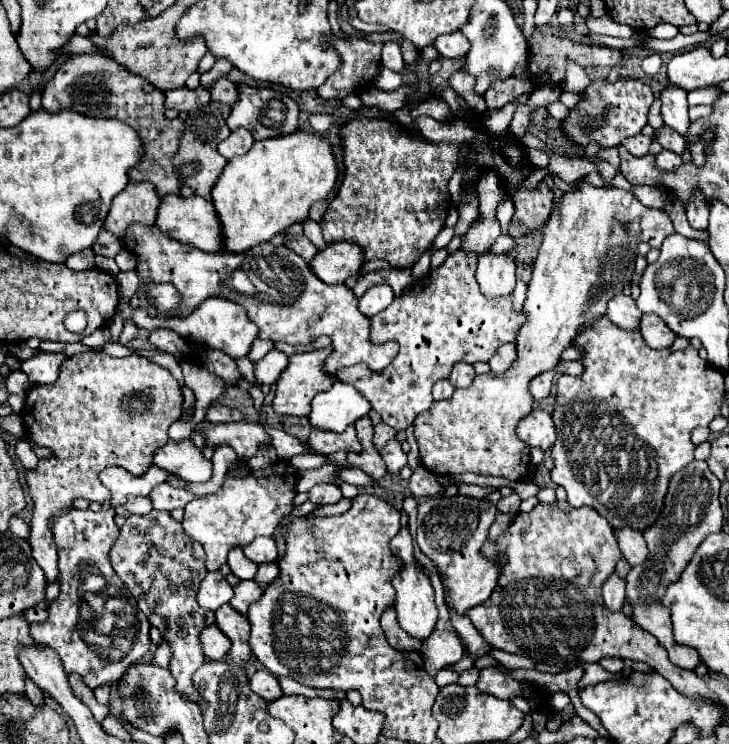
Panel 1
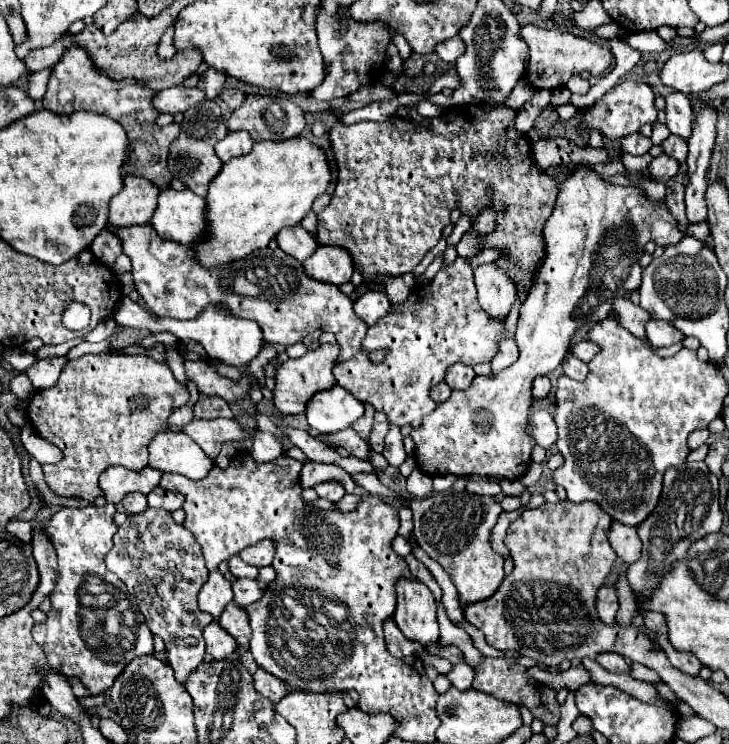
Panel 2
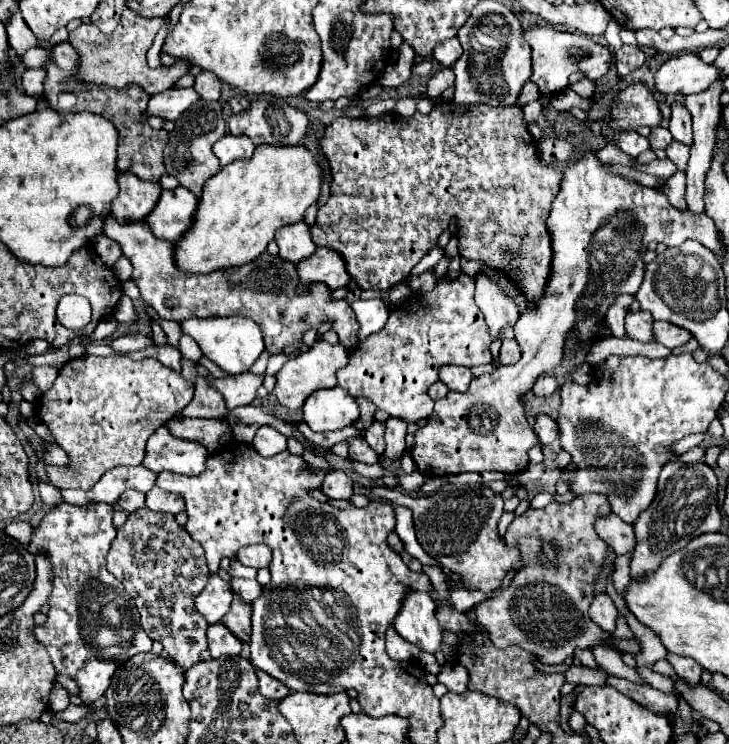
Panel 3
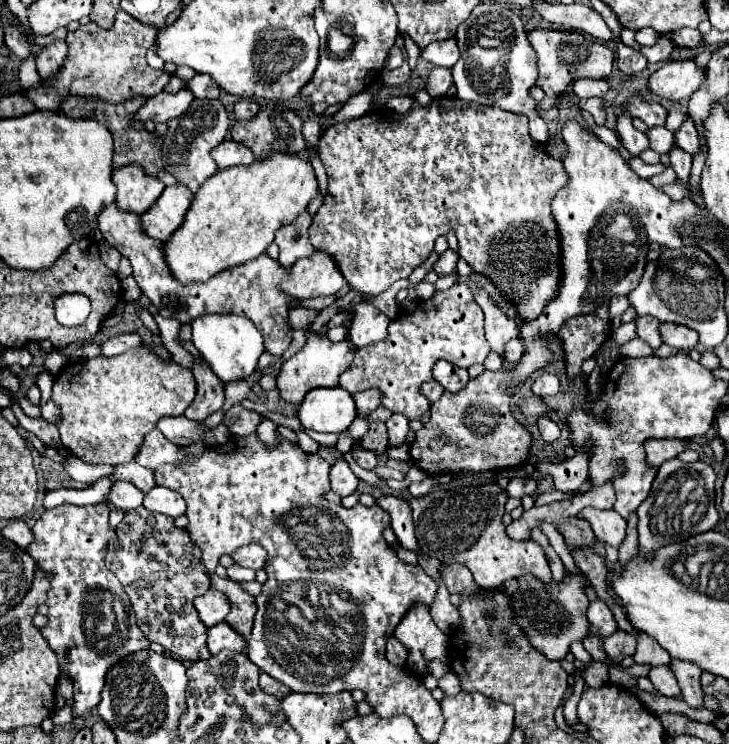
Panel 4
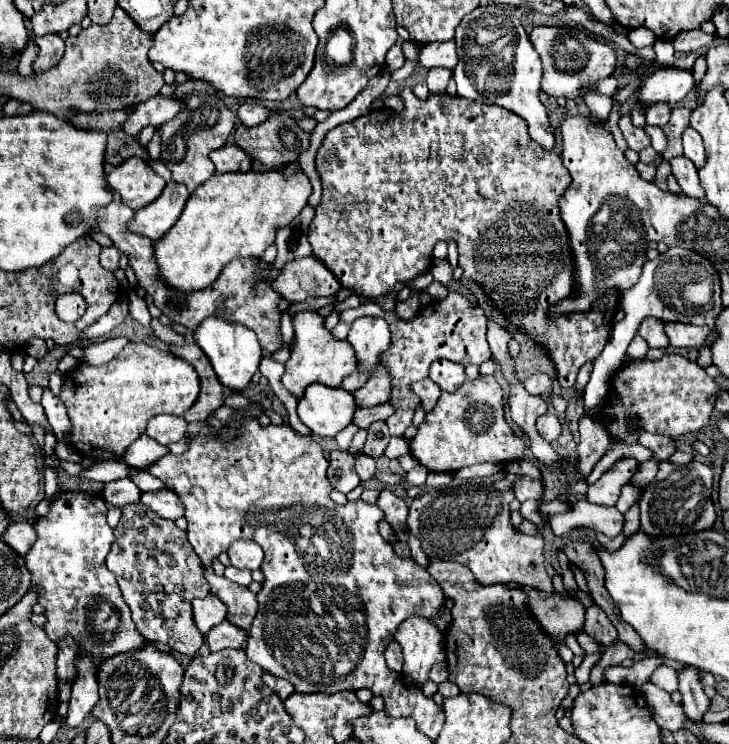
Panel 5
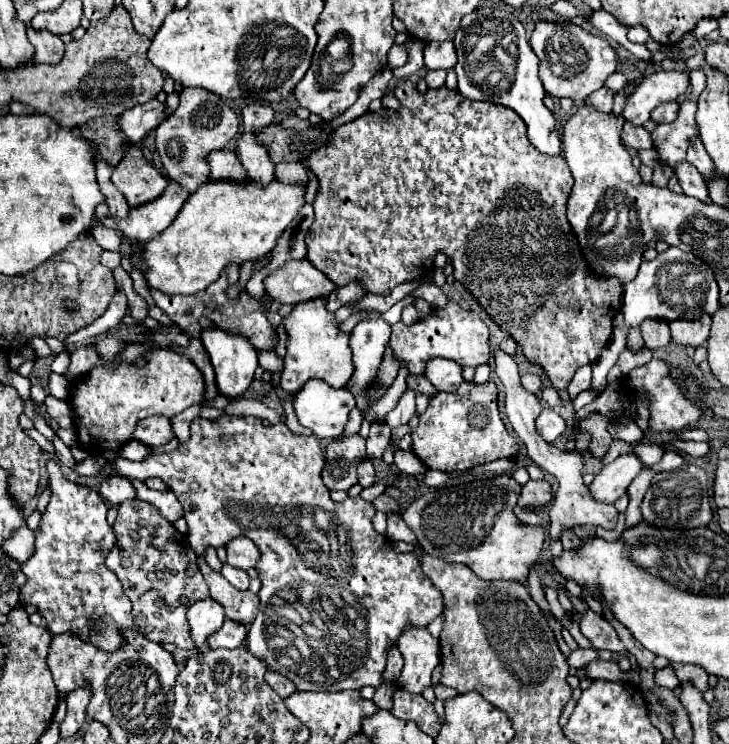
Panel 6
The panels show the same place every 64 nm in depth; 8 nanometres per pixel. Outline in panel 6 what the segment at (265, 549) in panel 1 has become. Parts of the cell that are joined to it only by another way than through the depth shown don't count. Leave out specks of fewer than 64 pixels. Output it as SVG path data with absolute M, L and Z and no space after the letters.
M234 538L226 544L226 552L228 552L228 564L240 570L250 570L254 568L254 564L260 558L260 552L256 548L256 544L248 538Z

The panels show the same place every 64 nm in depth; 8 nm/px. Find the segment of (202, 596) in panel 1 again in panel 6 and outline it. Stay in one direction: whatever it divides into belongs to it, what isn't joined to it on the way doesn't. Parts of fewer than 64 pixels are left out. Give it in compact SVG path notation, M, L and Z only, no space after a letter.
M212 598L200 600L188 608L186 618L190 624L190 636L194 644L200 648L206 644L206 638L212 632L220 630L220 624L224 622L224 608L220 608L220 604Z

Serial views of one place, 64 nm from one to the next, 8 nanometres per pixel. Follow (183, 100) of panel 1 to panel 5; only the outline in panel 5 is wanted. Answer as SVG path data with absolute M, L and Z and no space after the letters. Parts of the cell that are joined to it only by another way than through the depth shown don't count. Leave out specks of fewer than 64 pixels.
M154 96L142 104L136 104L124 124L124 132L130 136L136 136L144 126L158 128L164 122L172 120L180 112L180 106L182 106L182 100L162 98L162 96Z

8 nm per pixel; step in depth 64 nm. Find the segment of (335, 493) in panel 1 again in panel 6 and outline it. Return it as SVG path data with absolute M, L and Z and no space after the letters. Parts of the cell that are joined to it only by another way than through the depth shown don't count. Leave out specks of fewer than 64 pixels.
M338 436L324 450L324 470L322 482L328 490L348 490L356 484L356 468L360 460L366 458L366 440L356 436Z

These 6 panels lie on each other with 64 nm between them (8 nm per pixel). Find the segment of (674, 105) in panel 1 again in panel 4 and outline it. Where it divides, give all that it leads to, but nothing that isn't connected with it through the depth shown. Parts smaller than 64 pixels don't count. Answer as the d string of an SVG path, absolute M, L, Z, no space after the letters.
M686 118L686 122L676 132L676 144L692 156L696 156L696 152L700 152L700 136L698 136L698 130L696 130L692 118Z

